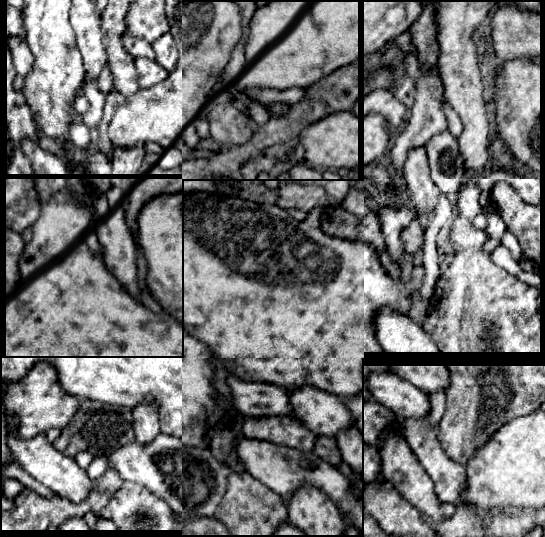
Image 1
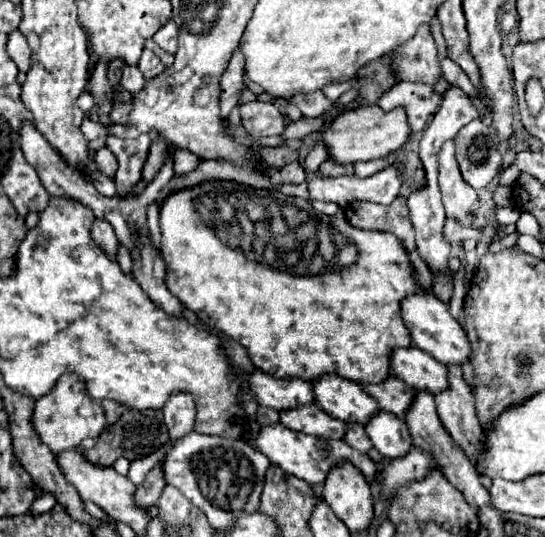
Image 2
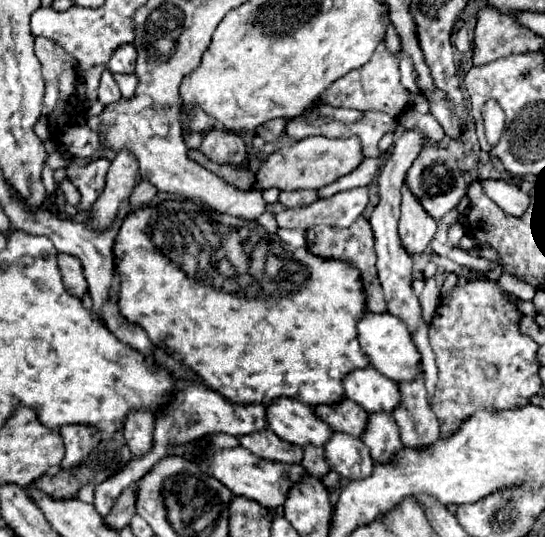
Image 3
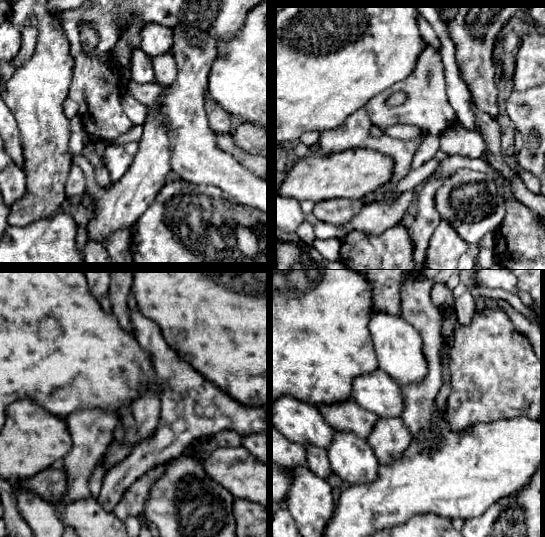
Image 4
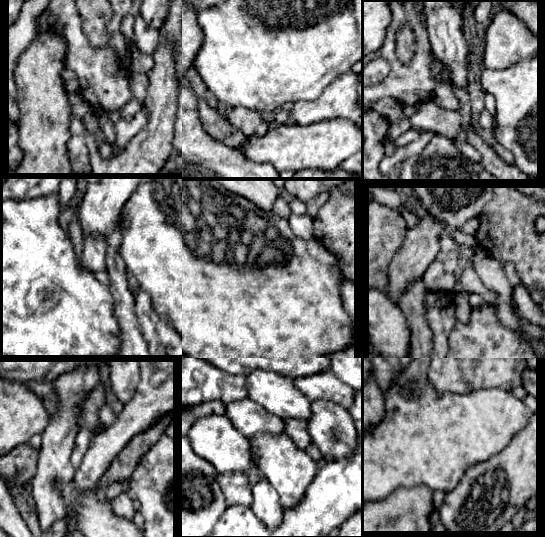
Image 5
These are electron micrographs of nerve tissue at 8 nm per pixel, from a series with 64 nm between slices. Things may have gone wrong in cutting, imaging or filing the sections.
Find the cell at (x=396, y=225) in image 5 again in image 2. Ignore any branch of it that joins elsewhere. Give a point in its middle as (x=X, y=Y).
(x=396, y=218)

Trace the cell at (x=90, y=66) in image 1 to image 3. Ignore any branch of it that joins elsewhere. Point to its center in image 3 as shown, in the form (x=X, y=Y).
(x=91, y=34)

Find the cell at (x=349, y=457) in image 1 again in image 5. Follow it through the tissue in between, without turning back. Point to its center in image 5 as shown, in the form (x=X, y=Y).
(x=331, y=428)

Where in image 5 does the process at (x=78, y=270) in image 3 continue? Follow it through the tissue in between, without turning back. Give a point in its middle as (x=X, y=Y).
(x=95, y=250)

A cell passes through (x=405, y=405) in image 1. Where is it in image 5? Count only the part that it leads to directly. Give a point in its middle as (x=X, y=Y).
(x=354, y=366)

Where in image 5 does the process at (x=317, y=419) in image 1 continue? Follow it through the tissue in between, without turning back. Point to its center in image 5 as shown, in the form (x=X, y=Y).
(x=271, y=391)

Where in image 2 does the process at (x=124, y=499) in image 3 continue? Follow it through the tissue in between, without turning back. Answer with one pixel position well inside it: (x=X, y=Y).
(x=150, y=491)

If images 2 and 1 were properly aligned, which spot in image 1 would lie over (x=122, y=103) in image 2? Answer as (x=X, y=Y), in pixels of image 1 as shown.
(x=117, y=108)

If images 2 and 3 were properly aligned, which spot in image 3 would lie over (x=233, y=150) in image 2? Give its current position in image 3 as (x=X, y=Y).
(x=193, y=178)

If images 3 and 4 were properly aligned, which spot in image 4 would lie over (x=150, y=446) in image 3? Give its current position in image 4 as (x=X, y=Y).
(x=158, y=443)

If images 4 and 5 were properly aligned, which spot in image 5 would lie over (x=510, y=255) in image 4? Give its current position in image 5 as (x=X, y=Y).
(x=496, y=238)

